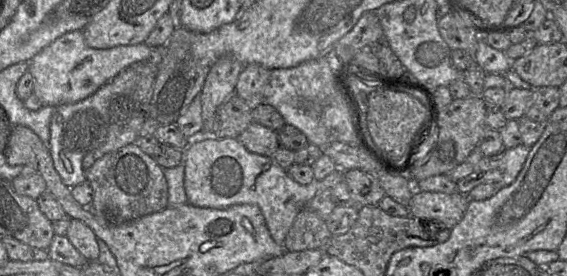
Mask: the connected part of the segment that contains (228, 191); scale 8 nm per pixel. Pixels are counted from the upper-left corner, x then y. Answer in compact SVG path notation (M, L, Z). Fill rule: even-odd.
M203 136L189 142L183 151L184 189L188 204L202 208L224 209L233 205L251 204L261 210L272 239L284 246L288 231L296 216L320 191L344 181L343 169L338 169L323 180L314 179L301 185L270 157L248 151L235 138Z

